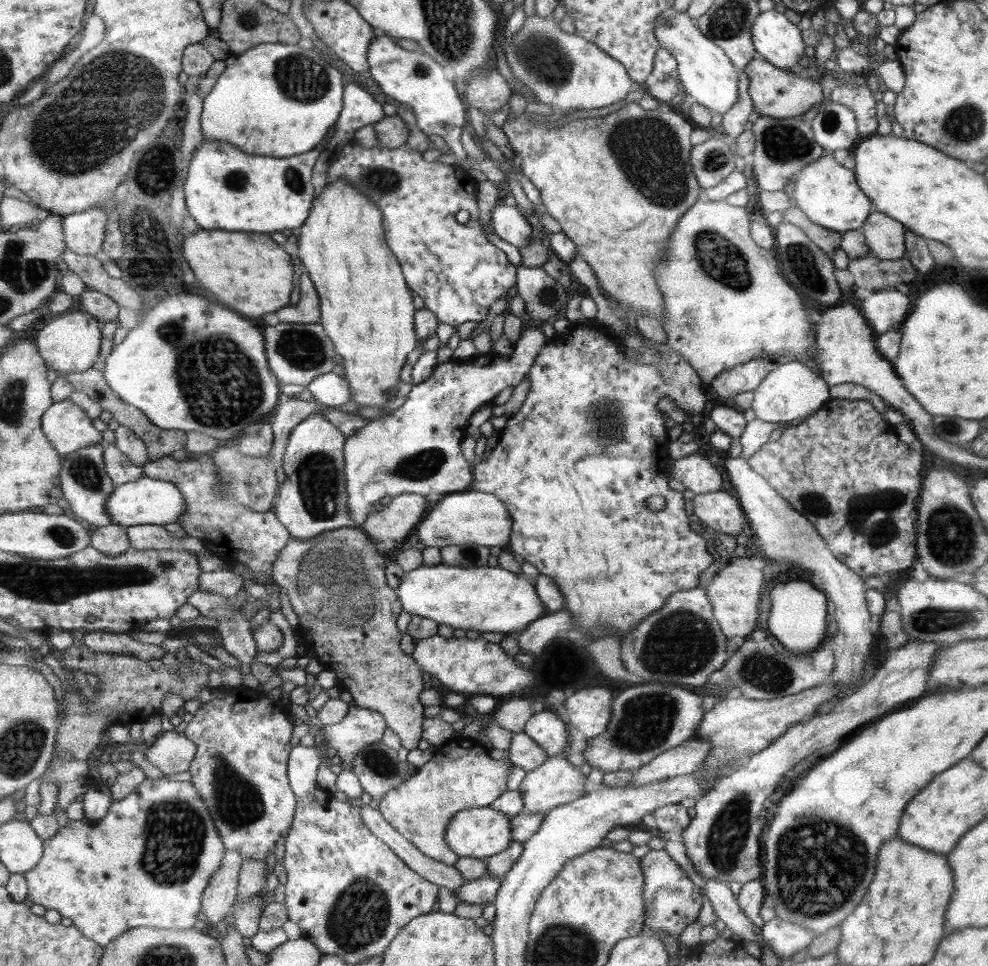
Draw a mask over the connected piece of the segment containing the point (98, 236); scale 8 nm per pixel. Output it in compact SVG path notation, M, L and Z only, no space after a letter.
M90 208L88 212L65 216L62 227L67 248L78 256L100 257L106 223L108 216L102 208Z

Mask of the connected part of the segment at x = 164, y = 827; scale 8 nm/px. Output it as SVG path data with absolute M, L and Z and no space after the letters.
M166 777L159 779L144 779L134 792L122 800L113 801L108 813L98 822L86 820L69 820L64 827L59 827L56 834L43 842L43 855L32 870L23 873L27 880L27 897L33 904L42 904L46 910L57 910L65 922L73 924L86 938L93 940L101 947L112 942L122 932L131 928L150 927L159 929L192 928L202 910L203 890L208 886L210 877L220 868L226 848L218 831L212 824L212 818L204 806L204 801L198 794L196 787L190 781L169 780Z

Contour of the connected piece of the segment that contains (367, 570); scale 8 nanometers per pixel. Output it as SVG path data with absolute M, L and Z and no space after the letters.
M344 526L308 540L291 537L273 564L272 576L275 584L290 598L300 620L295 630L301 633L301 642L309 654L323 665L325 671L336 674L337 687L352 703L382 714L387 728L400 738L402 747L411 751L418 748L426 718L425 707L419 700L420 692L424 691L424 682L418 663L400 649L402 635L396 620L403 608L395 589L386 583L386 559L386 555L376 549L376 541L364 530Z

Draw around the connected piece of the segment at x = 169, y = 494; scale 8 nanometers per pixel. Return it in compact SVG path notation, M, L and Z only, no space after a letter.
M147 477L140 478L135 482L115 485L105 505L111 522L123 526L136 526L138 524L164 526L177 522L185 511L184 497L176 485Z

